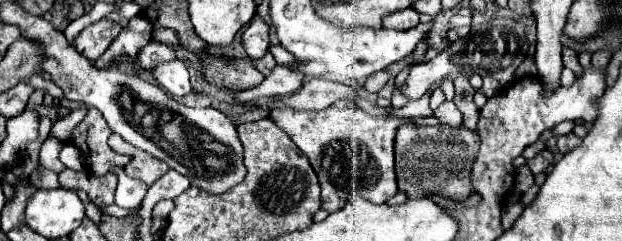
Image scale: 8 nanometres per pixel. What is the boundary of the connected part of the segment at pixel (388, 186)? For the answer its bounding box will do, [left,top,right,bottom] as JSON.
[271,100,403,212]

